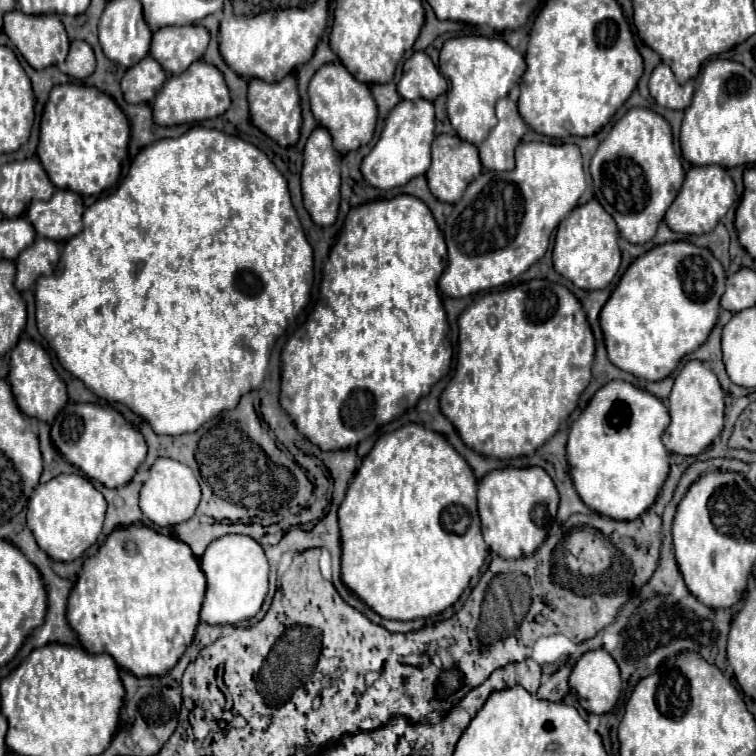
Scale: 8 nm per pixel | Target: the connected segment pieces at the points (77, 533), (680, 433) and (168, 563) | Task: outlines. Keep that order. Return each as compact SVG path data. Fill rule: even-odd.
M64 473L34 489L28 503L28 527L38 547L52 559L70 563L96 543L106 513L106 499L96 487L78 473Z
M688 361L674 379L672 393L668 397L668 411L672 421L662 435L662 443L666 445L668 453L684 457L700 455L724 427L724 391L714 371L702 361Z
M120 527L106 537L94 557L84 561L68 599L66 619L88 653L108 653L120 669L130 671L134 677L162 677L178 663L194 639L204 591L206 577L186 543L146 527ZM128 541L136 543L136 555L128 551Z

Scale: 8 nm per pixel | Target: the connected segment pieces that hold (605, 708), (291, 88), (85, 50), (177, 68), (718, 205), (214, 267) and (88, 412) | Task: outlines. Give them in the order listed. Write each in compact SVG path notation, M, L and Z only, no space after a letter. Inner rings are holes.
M604 649L584 653L572 669L570 691L588 713L608 713L620 697L622 681L618 665Z
M286 75L286 79L282 79L280 83L266 83L262 79L252 79L248 85L248 103L250 103L252 123L262 133L266 133L282 147L294 145L298 141L302 115L300 115L300 99L298 99L298 87L294 75Z
M72 41L70 53L66 57L66 67L68 67L68 75L74 79L90 77L96 67L92 47L86 41Z
M186 25L186 27L162 27L162 31L156 31L152 35L152 47L150 47L150 55L162 65L164 71L178 75L182 71L186 71L186 67L190 67L190 63L200 61L206 47L210 41L210 33L206 27L200 25Z
M692 167L686 173L684 185L682 185L678 197L674 199L674 203L666 211L664 221L676 233L702 235L702 233L708 233L716 227L716 223L732 207L734 199L736 199L734 181L732 181L732 177L728 175L728 171L724 167Z
M192 127L190 131L186 131L182 137L178 139L160 139L156 143L152 143L150 147L144 147L132 161L130 165L130 171L128 175L120 181L120 185L106 197L100 197L96 203L92 203L86 211L84 211L84 227L82 227L82 233L78 233L74 239L68 239L64 249L62 249L62 257L56 265L56 273L50 275L50 277L40 277L36 281L36 325L38 325L38 331L40 335L48 341L48 345L52 347L52 351L56 353L58 357L58 363L70 371L76 379L80 379L94 395L98 395L100 399L106 399L110 403L122 403L126 405L132 413L140 415L152 429L156 435L184 435L184 433L194 433L198 431L206 421L210 421L212 417L220 415L222 411L230 411L238 405L240 397L258 389L264 381L264 375L266 375L266 369L268 369L268 359L270 359L270 351L276 343L276 339L286 331L286 327L296 319L296 315L308 305L308 299L310 299L310 287L312 287L312 247L308 245L306 241L306 235L302 231L302 225L298 221L298 215L296 215L296 209L290 201L290 193L288 193L288 183L286 179L282 177L282 173L276 169L276 165L266 157L266 153L262 153L256 145L248 143L248 141L242 141L240 137L234 137L234 135L226 135L218 129L206 129L206 127Z
M68 403L54 419L50 437L58 453L78 467L88 479L106 487L122 487L146 459L146 441L112 407L100 403Z

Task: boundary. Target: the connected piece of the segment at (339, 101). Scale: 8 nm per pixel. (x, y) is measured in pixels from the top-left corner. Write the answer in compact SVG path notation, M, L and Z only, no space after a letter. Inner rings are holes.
M342 63L322 65L310 81L308 95L310 95L310 107L314 113L314 119L318 121L320 127L326 127L330 131L330 135L334 139L334 149L338 153L344 155L348 151L354 151L354 149L370 143L370 139L374 137L376 117L378 117L376 103L370 95L368 85L354 79L346 71L346 67L342 67Z

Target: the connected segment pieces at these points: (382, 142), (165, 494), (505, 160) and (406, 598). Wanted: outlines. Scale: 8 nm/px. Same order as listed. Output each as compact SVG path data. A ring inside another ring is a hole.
M402 99L394 111L390 111L382 135L374 149L362 161L362 177L376 189L394 189L406 185L412 177L424 175L430 167L430 145L434 141L434 105L426 99L406 101Z
M158 459L152 469L148 481L140 489L140 511L158 527L172 527L188 521L200 503L200 485L194 479L194 473L188 465L174 459Z
M508 97L496 103L498 125L478 147L480 161L488 171L512 171L514 149L526 133L526 123L518 113L518 107Z
M408 423L376 441L372 451L364 457L360 469L356 471L346 497L338 509L338 521L340 521L340 539L342 539L342 583L352 589L372 611L376 611L384 619L396 619L396 621L412 621L412 619L426 619L438 613L444 613L448 607L452 607L458 597L464 593L468 587L470 579L480 571L486 555L488 555L488 545L482 539L480 531L480 517L476 509L476 477L470 469L470 465L450 447L444 435L438 435L430 429L424 429L422 425Z

